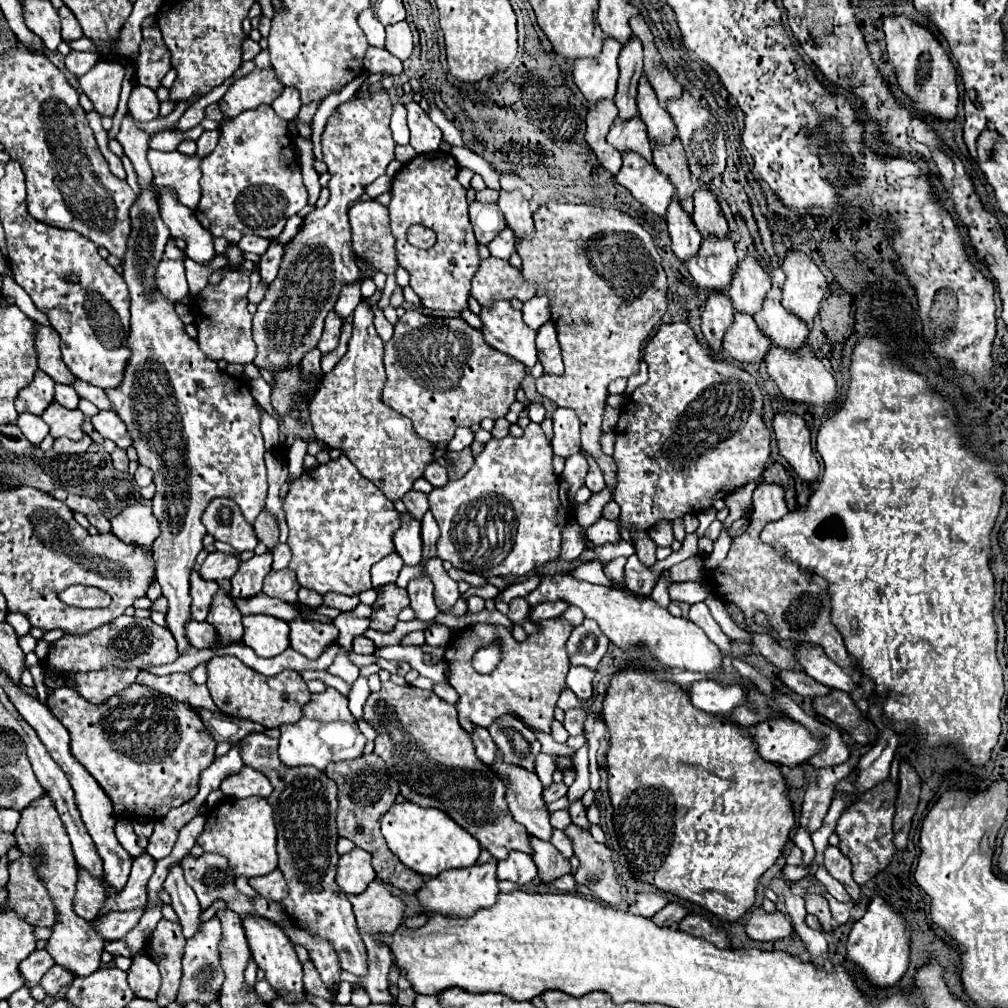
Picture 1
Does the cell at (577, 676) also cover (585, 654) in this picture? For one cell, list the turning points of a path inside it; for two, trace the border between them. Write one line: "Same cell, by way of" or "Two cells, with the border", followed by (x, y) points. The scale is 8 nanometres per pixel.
Two cells, with the border (571, 666), (585, 665), (590, 669), (596, 670)

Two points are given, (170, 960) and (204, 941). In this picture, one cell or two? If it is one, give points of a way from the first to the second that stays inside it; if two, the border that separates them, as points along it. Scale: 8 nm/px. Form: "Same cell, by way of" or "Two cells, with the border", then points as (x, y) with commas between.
Two cells, with the border (176, 1000), (176, 995), (179, 991), (182, 978), (181, 958), (184, 956), (184, 949), (187, 940)

